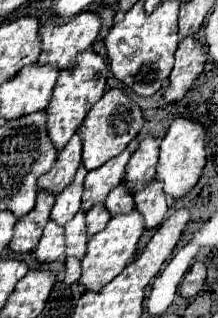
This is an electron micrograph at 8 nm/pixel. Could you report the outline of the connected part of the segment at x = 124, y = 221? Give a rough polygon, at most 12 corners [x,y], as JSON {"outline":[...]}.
{"outline":[[114,216],[90,236],[80,284],[100,292],[132,262],[144,218]]}

